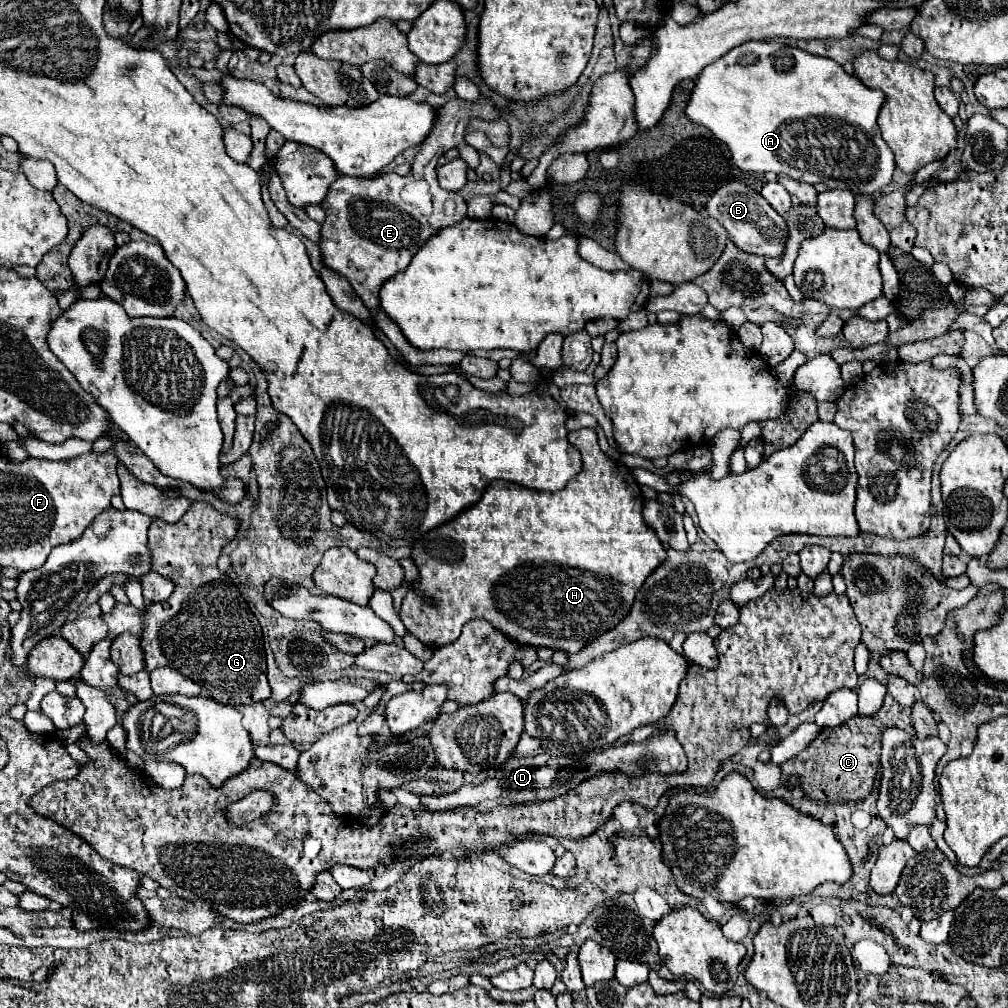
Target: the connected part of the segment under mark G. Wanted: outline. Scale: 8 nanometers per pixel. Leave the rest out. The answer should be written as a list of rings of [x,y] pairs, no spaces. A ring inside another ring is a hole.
[[[197,503],[177,521],[151,525],[149,527],[149,551],[151,551],[151,569],[159,575],[173,581],[175,589],[171,597],[163,603],[151,603],[143,611],[143,633],[141,633],[141,649],[145,671],[151,673],[157,667],[173,667],[191,681],[205,687],[207,695],[225,705],[253,705],[261,703],[271,695],[267,683],[267,667],[265,667],[265,649],[263,649],[263,633],[257,617],[249,611],[241,591],[229,579],[227,573],[219,571],[217,559],[227,543],[237,537],[239,519],[217,511],[209,503]]]

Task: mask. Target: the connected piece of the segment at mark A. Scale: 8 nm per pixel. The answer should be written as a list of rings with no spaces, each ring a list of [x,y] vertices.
[[[747,41],[747,43],[731,49],[727,55],[723,55],[723,59],[719,59],[713,65],[703,69],[703,73],[699,75],[699,81],[693,87],[691,99],[685,107],[685,115],[689,121],[707,127],[719,141],[723,141],[731,151],[733,163],[743,171],[753,171],[753,173],[773,171],[777,175],[785,173],[785,175],[805,181],[809,185],[823,183],[829,189],[849,189],[855,195],[873,195],[875,191],[879,191],[887,185],[887,143],[881,139],[881,133],[877,127],[877,115],[883,105],[883,99],[885,99],[885,95],[881,91],[865,87],[863,83],[859,83],[859,79],[855,75],[845,73],[841,65],[837,65],[835,61],[831,61],[827,57],[817,57],[807,51],[801,51],[801,49],[783,45],[783,43],[775,43],[775,41]]]

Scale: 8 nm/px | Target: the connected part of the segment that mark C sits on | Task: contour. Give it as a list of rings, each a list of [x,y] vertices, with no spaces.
[[[889,693],[885,695],[885,703],[881,705],[881,709],[875,715],[855,715],[851,717],[845,725],[841,727],[825,727],[821,729],[821,733],[817,735],[817,739],[811,741],[811,745],[807,749],[803,749],[797,757],[785,761],[781,765],[781,785],[787,787],[791,777],[799,777],[801,783],[801,791],[805,795],[809,795],[811,799],[815,799],[815,793],[831,793],[829,797],[845,797],[851,801],[859,801],[859,789],[861,785],[871,785],[875,781],[877,775],[877,765],[879,765],[879,751],[881,751],[881,731],[885,731],[887,727],[899,727],[903,731],[907,731],[909,735],[913,735],[913,727],[911,727],[911,719],[909,719],[911,709],[909,707],[901,707]]]

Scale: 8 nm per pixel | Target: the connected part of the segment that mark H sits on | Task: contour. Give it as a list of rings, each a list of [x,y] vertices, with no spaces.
[[[583,427],[577,431],[569,433],[569,443],[573,447],[579,449],[581,457],[583,457],[583,469],[581,473],[577,473],[573,479],[569,479],[569,483],[555,493],[549,491],[537,491],[537,489],[529,489],[517,483],[509,483],[509,481],[491,481],[481,499],[467,507],[465,511],[461,511],[457,517],[453,517],[451,521],[443,523],[437,529],[427,531],[425,535],[421,535],[419,539],[413,541],[411,545],[411,557],[419,569],[419,579],[415,579],[409,587],[407,587],[407,595],[401,603],[401,611],[399,617],[405,625],[405,629],[415,635],[419,641],[423,641],[429,647],[441,647],[447,645],[451,641],[455,641],[461,635],[461,627],[467,621],[473,619],[487,619],[497,631],[501,631],[503,635],[507,635],[511,641],[519,643],[519,645],[527,645],[527,647],[549,647],[555,651],[565,651],[565,653],[577,653],[579,649],[583,649],[587,643],[591,643],[591,639],[597,639],[599,635],[603,635],[605,631],[609,631],[611,627],[615,627],[631,609],[631,603],[635,599],[635,593],[639,591],[639,587],[643,585],[643,581],[647,579],[647,575],[659,567],[659,563],[663,563],[665,549],[661,545],[661,541],[657,539],[655,531],[651,527],[647,527],[647,523],[643,521],[641,515],[641,507],[643,507],[643,495],[639,489],[639,483],[635,481],[635,477],[631,475],[629,467],[623,465],[621,461],[611,461],[597,443],[597,433],[591,427]]]

